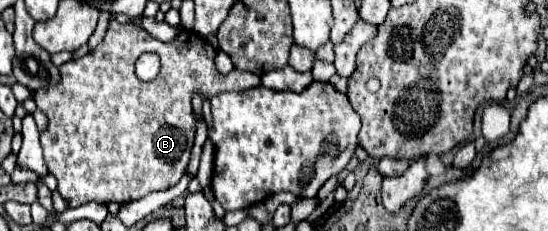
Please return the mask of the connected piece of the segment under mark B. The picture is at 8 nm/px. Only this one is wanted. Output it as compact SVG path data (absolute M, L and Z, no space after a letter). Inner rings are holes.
M110 19L104 41L92 49L86 57L72 59L60 67L62 81L48 89L34 91L34 101L40 111L48 117L46 131L40 133L40 145L50 173L58 179L58 191L74 209L82 203L130 203L142 199L152 191L164 191L176 185L186 173L194 143L194 115L192 115L192 95L200 91L202 97L212 97L220 91L246 91L260 85L260 75L250 71L234 69L230 75L222 75L214 65L214 47L198 37L194 31L178 31L178 35L168 41L156 41L146 29L134 23L118 23ZM154 51L160 57L160 73L152 81L140 81L134 73L134 63L142 53Z

